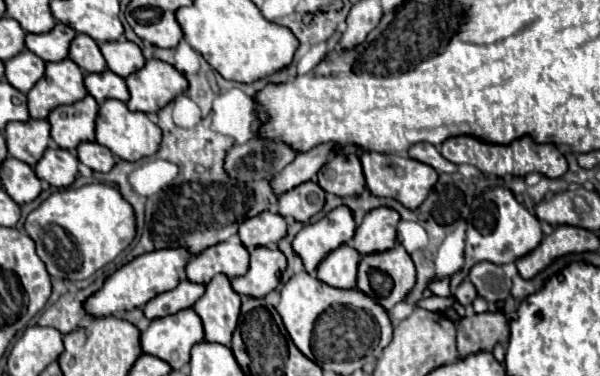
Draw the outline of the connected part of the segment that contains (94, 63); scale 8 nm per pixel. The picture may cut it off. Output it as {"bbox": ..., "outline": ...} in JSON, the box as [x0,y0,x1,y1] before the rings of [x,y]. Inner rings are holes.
{"bbox":[70,34,106,74],"outline":[[[76,34],[76,38],[70,44],[70,60],[74,60],[86,74],[100,74],[106,70],[106,60],[98,48],[98,44],[86,36],[86,34]]]}

